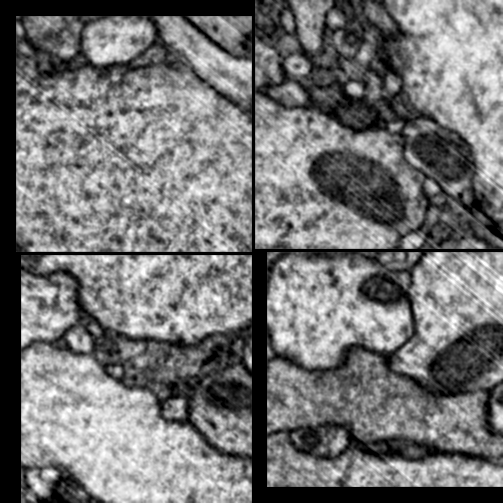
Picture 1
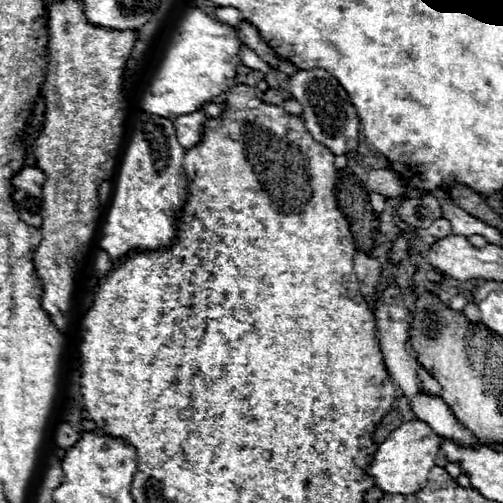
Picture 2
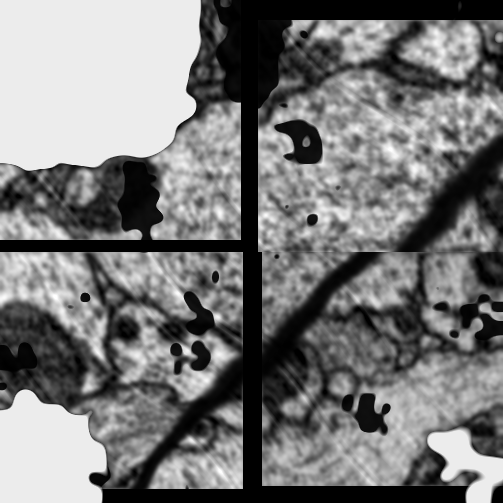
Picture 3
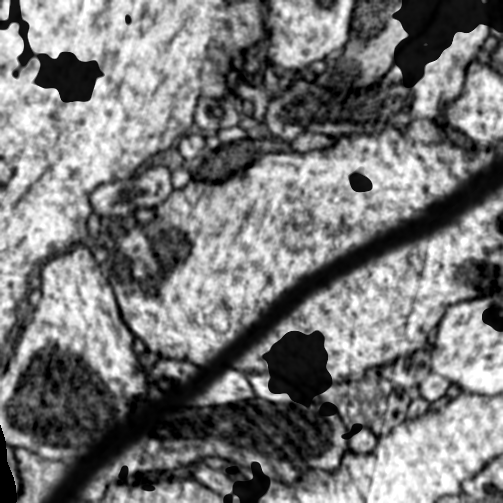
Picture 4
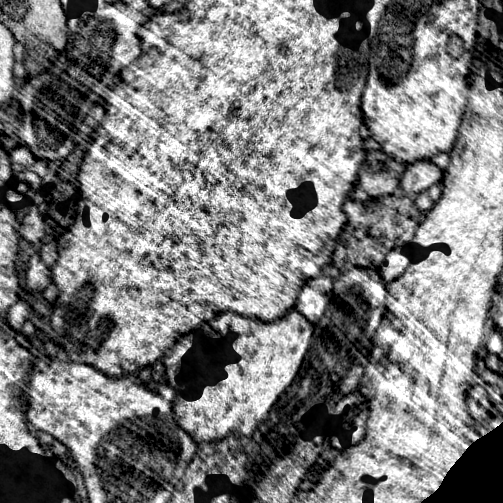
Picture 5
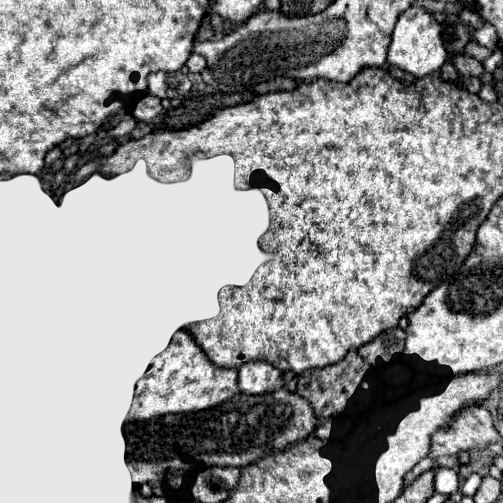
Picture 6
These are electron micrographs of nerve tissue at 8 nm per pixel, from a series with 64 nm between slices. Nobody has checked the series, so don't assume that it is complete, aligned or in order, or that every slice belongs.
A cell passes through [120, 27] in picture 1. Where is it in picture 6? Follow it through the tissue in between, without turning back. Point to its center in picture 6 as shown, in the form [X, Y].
[416, 46]

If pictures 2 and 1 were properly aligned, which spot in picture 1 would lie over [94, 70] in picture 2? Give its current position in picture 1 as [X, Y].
[453, 414]

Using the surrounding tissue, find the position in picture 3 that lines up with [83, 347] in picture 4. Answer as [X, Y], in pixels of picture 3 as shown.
[46, 293]

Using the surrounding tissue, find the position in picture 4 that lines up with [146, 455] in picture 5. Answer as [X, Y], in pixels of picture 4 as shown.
[72, 402]

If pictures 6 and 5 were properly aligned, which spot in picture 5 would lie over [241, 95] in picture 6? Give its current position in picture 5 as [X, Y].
[82, 145]

